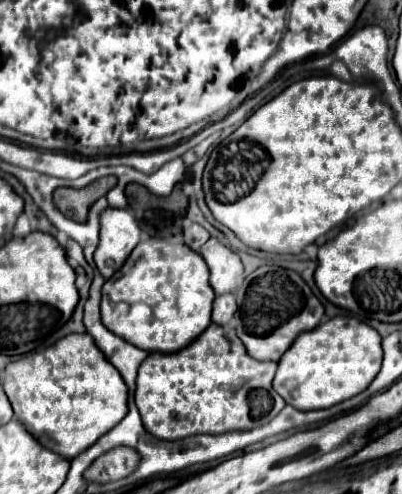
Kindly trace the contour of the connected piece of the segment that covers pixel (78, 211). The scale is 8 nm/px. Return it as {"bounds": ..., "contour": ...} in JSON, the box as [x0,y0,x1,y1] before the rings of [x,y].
{"bounds":[52,176,116,222],"contour":[[[104,176],[104,178],[98,178],[98,180],[94,180],[92,184],[80,188],[80,190],[76,190],[76,188],[58,188],[52,194],[52,198],[54,198],[56,208],[64,216],[68,216],[76,222],[82,222],[82,220],[86,220],[90,204],[96,202],[100,196],[104,196],[114,184],[116,184],[114,176]]]}

